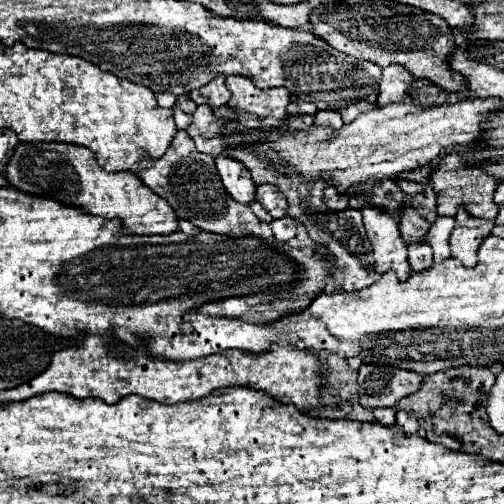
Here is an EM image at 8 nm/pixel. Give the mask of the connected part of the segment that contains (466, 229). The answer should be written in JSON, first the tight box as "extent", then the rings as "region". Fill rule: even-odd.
{"extent":[450,209,494,267],"region":[[[460,209],[456,215],[456,227],[450,235],[452,257],[460,259],[466,267],[476,267],[480,243],[492,233],[492,227],[494,221],[476,219],[466,209]]]}

